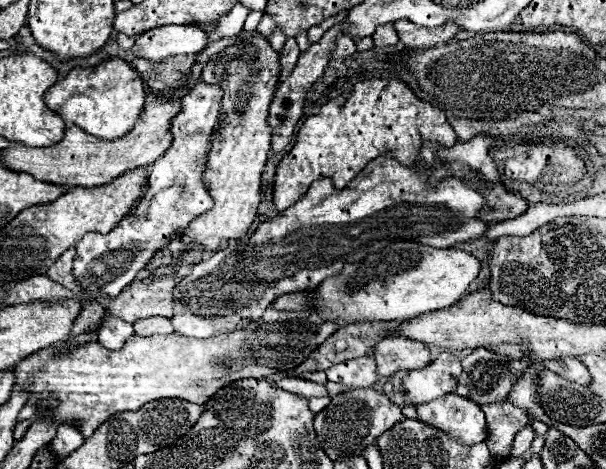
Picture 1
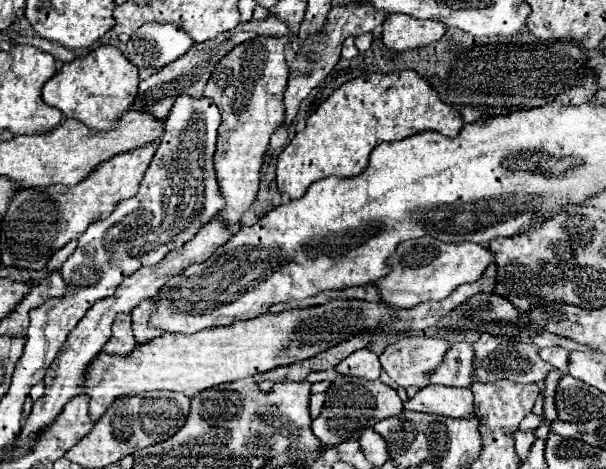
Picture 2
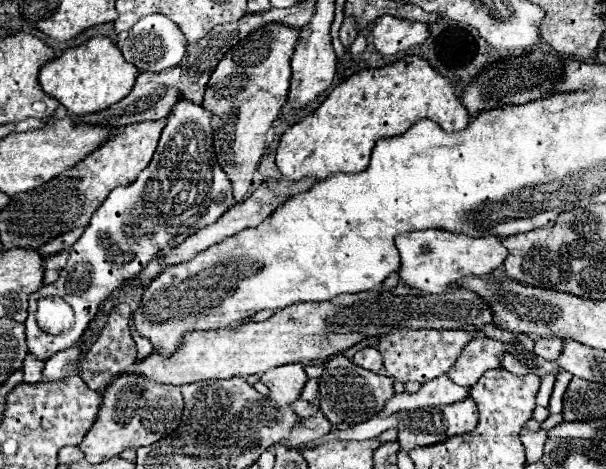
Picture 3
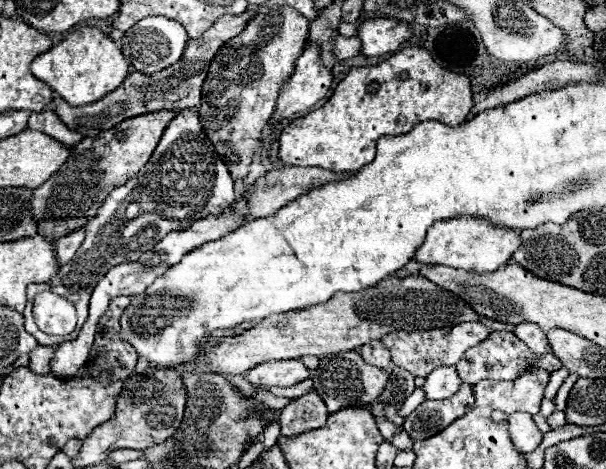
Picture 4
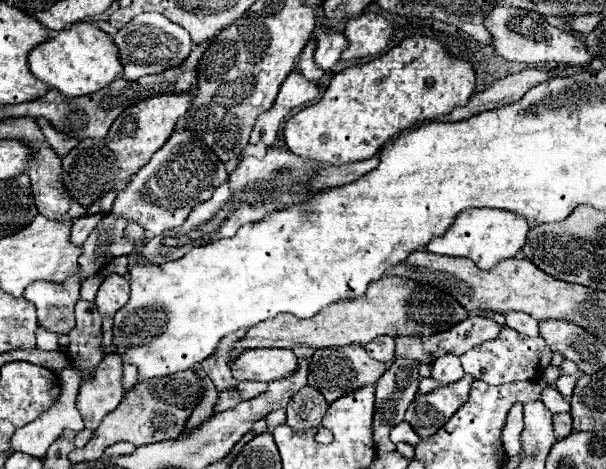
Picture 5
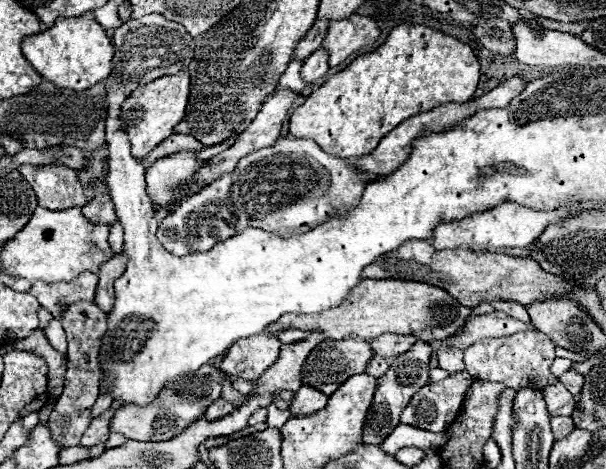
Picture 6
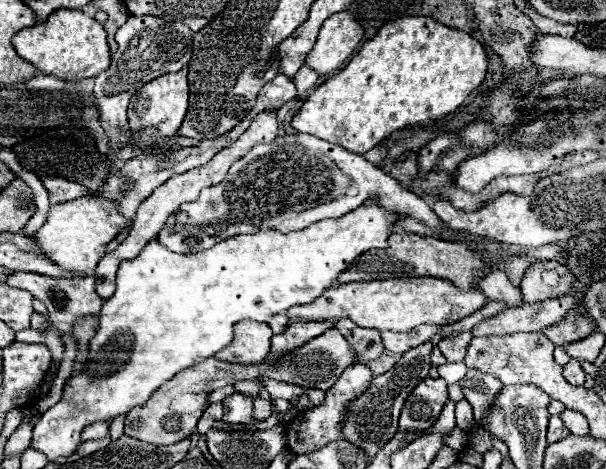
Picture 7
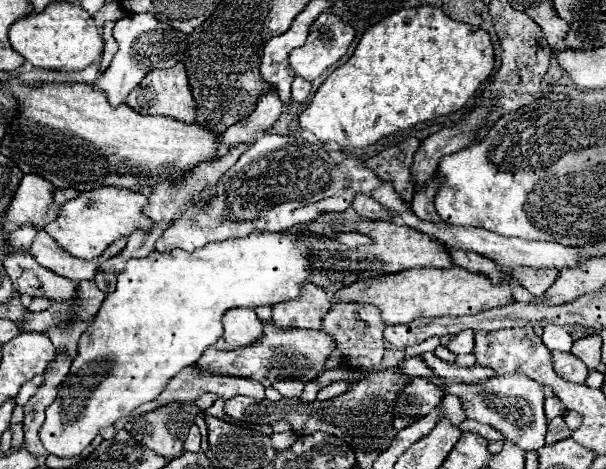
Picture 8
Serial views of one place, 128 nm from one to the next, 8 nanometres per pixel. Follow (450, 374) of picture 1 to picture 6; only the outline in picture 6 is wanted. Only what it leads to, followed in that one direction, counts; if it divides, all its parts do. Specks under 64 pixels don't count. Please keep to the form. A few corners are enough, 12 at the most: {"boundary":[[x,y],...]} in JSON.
{"boundary":[[538,330],[464,350],[468,374],[516,390],[558,384]]}

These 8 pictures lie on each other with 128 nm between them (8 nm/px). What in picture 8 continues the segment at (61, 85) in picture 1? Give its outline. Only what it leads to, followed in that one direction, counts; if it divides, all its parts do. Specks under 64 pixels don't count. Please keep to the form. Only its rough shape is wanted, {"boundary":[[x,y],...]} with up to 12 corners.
{"boundary":[[52,2],[8,28],[34,68],[84,70],[104,50],[82,6]]}

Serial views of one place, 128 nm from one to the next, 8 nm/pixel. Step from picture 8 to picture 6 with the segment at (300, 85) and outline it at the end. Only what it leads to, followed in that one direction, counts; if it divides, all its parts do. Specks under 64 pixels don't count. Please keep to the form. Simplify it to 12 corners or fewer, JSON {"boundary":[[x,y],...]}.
{"boundary":[[318,48],[302,64],[302,78],[316,82],[328,72],[328,54]]}

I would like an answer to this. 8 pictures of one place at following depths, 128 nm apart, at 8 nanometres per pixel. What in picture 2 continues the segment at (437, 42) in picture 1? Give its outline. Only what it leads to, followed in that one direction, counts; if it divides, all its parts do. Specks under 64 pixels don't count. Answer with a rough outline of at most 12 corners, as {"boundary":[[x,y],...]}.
{"boundary":[[392,14],[382,42],[404,52],[440,40],[442,22]]}

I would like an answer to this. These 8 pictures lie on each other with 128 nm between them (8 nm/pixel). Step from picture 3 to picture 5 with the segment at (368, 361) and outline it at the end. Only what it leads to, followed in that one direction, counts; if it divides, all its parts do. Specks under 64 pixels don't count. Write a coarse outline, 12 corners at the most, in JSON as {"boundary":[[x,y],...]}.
{"boundary":[[378,336],[364,344],[366,352],[380,362],[394,358],[392,336]]}

